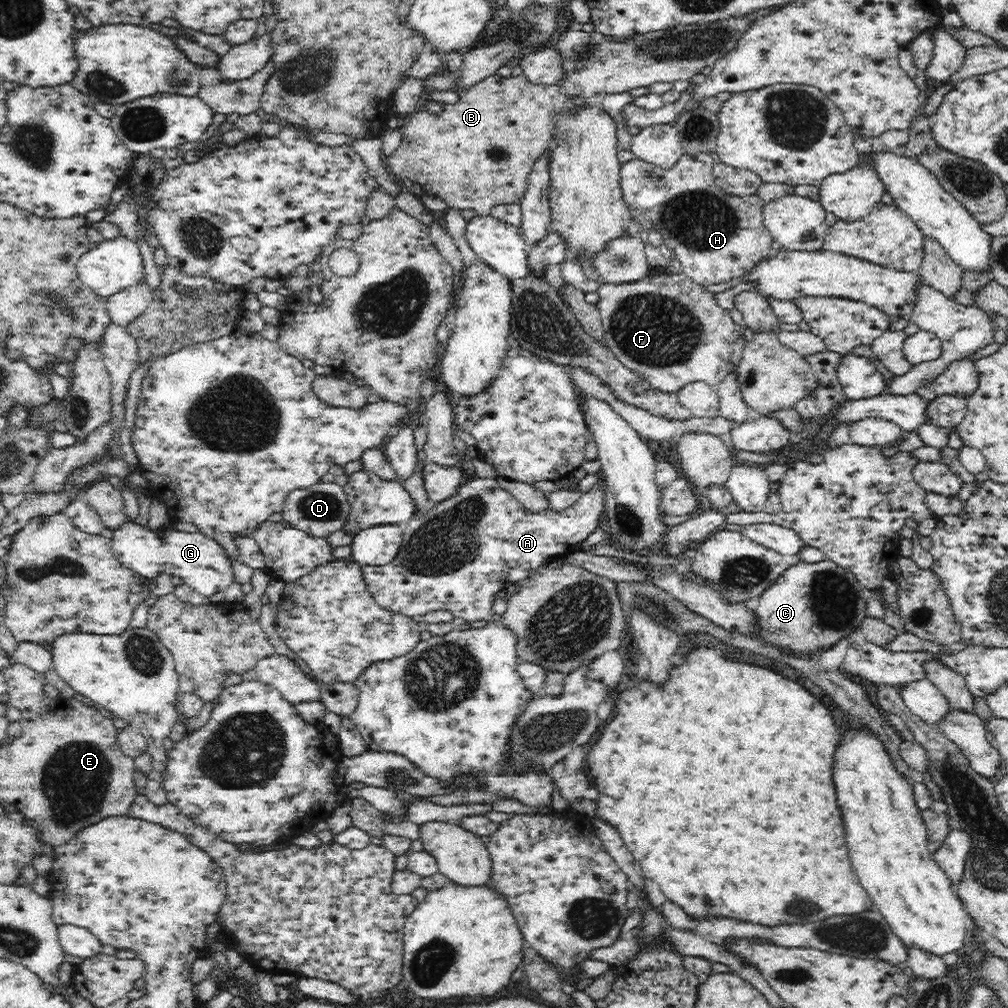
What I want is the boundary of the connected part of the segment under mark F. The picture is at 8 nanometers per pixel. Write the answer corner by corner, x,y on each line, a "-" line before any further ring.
658,269
637,282
614,284
600,281
596,292
600,295
597,310
601,315
605,333
603,338
608,347
630,370
643,374
656,390
676,392
680,386
696,381
714,387
726,376
734,348
741,338
742,325
732,320
730,310
718,305
716,294
697,284
682,270
672,274
668,270

